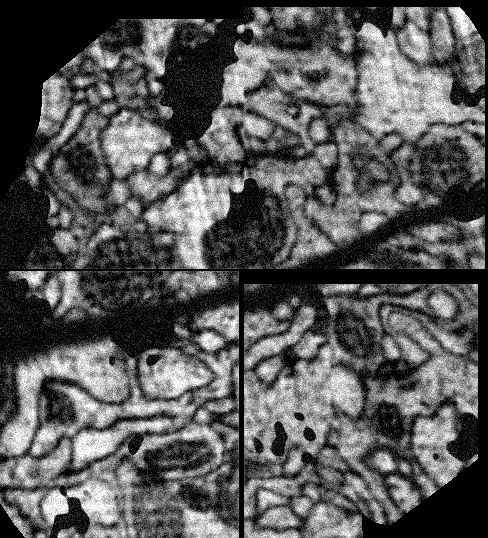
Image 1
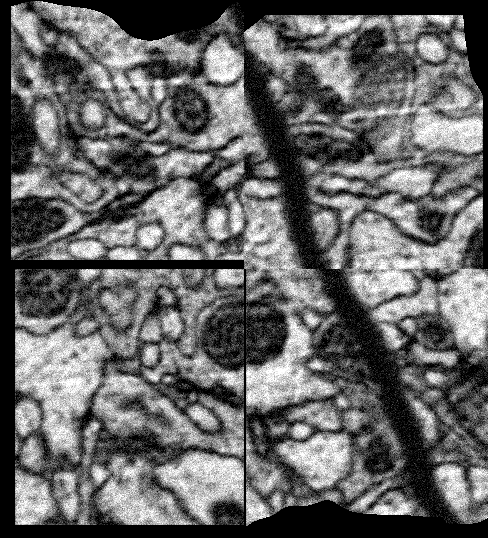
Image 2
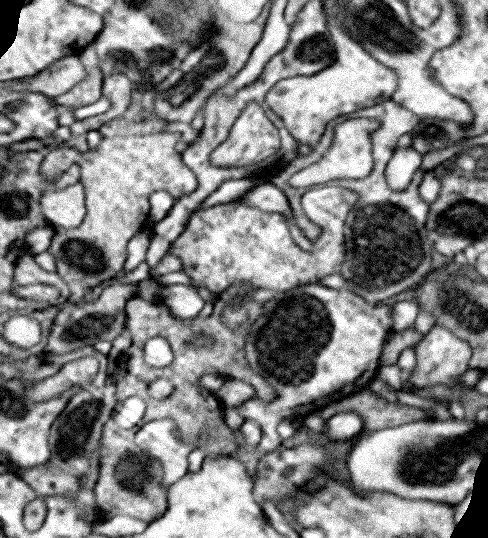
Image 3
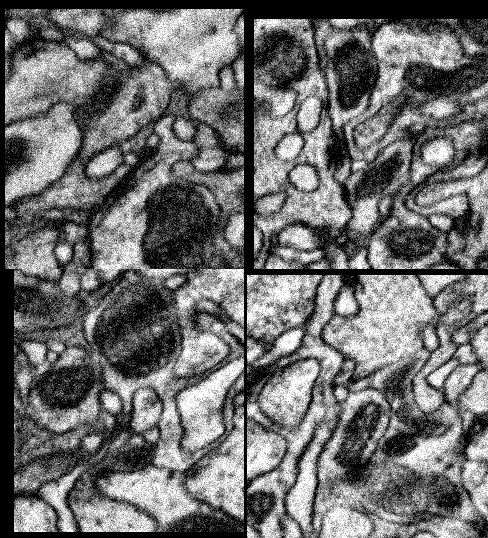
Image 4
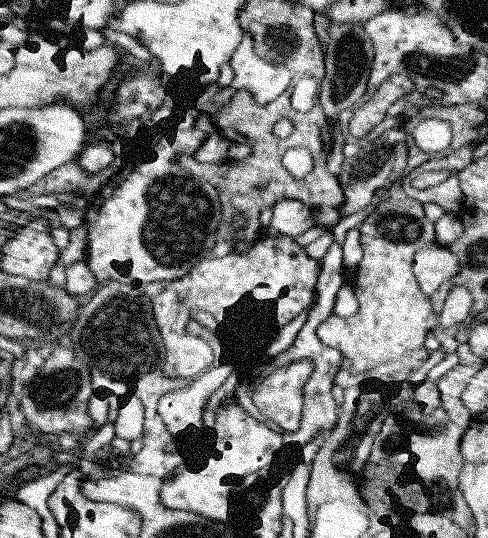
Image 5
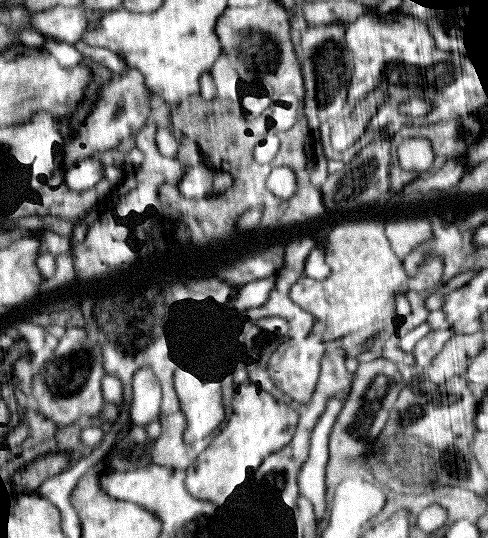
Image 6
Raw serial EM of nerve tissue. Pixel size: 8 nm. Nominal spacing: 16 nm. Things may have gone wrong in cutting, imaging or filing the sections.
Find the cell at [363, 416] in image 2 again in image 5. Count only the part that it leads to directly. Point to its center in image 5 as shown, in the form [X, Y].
[57, 277]

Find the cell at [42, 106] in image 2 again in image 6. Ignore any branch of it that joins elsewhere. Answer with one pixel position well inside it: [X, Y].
[415, 108]

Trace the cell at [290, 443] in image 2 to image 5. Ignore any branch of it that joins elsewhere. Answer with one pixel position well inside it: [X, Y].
[31, 254]

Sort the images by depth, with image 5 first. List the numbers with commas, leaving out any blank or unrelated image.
5, 3, 6, 4, 1, 2

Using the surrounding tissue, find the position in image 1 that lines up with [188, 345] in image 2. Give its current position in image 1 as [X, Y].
[294, 196]

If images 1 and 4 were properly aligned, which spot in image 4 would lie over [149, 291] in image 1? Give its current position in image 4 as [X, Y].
[175, 326]

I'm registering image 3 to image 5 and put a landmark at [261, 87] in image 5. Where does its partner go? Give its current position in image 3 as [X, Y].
[168, 435]

